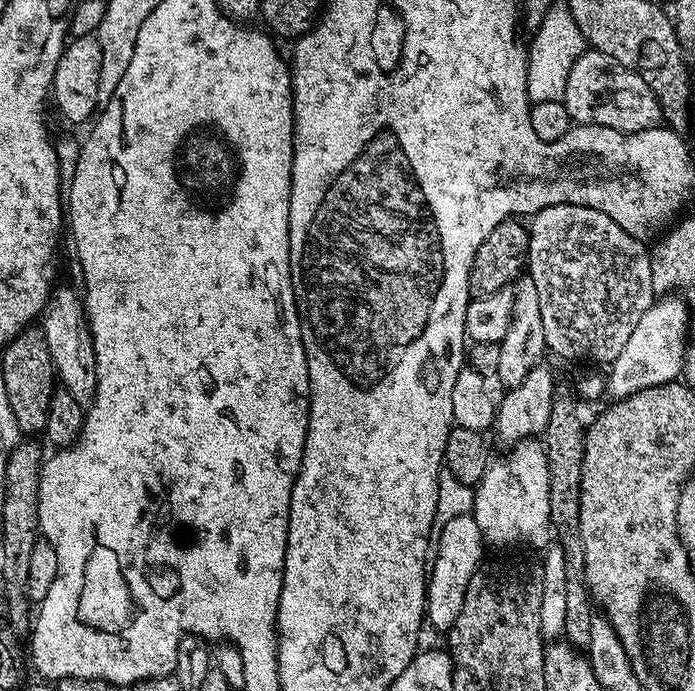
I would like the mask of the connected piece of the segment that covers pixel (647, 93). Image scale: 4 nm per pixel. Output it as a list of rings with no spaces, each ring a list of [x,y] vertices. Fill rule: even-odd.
[[[585,50],[574,62],[566,78],[566,90],[562,99],[566,110],[572,115],[577,125],[597,124],[598,126],[610,126],[619,132],[641,132],[647,128],[657,127],[662,120],[658,98],[654,90],[650,90],[648,83],[640,77],[640,73],[622,66],[606,53],[595,50]]]

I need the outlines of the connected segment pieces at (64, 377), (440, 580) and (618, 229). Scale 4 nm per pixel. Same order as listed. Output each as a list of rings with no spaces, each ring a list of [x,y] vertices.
[[[57,283],[48,297],[48,305],[44,307],[42,327],[59,385],[68,390],[76,402],[83,406],[91,404],[96,393],[96,355],[83,295],[68,284]]]
[[[472,514],[450,518],[450,522],[439,525],[438,535],[434,540],[436,561],[433,564],[431,561],[430,571],[426,576],[426,620],[429,625],[447,630],[454,626],[454,622],[458,622],[458,614],[462,614],[462,602],[466,602],[470,578],[474,578],[476,569],[481,567],[485,559],[484,551],[484,538]]]
[[[559,204],[544,208],[531,217],[528,228],[526,274],[538,289],[538,307],[542,309],[544,343],[549,353],[564,360],[597,360],[611,365],[625,349],[630,334],[654,301],[652,258],[649,249],[635,240],[605,212],[577,204]]]

